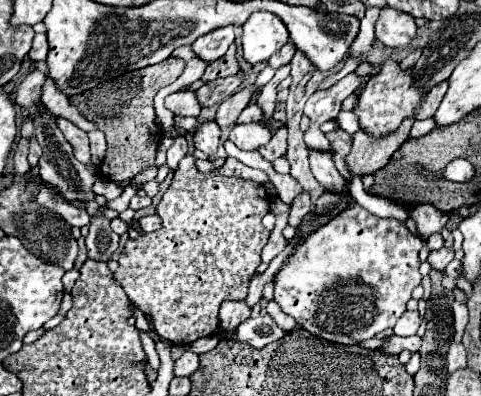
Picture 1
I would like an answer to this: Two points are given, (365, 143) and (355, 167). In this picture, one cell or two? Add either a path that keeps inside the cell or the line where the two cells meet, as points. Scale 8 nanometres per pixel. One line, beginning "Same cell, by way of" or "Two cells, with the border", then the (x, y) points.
Same cell, by way of (358, 155)

